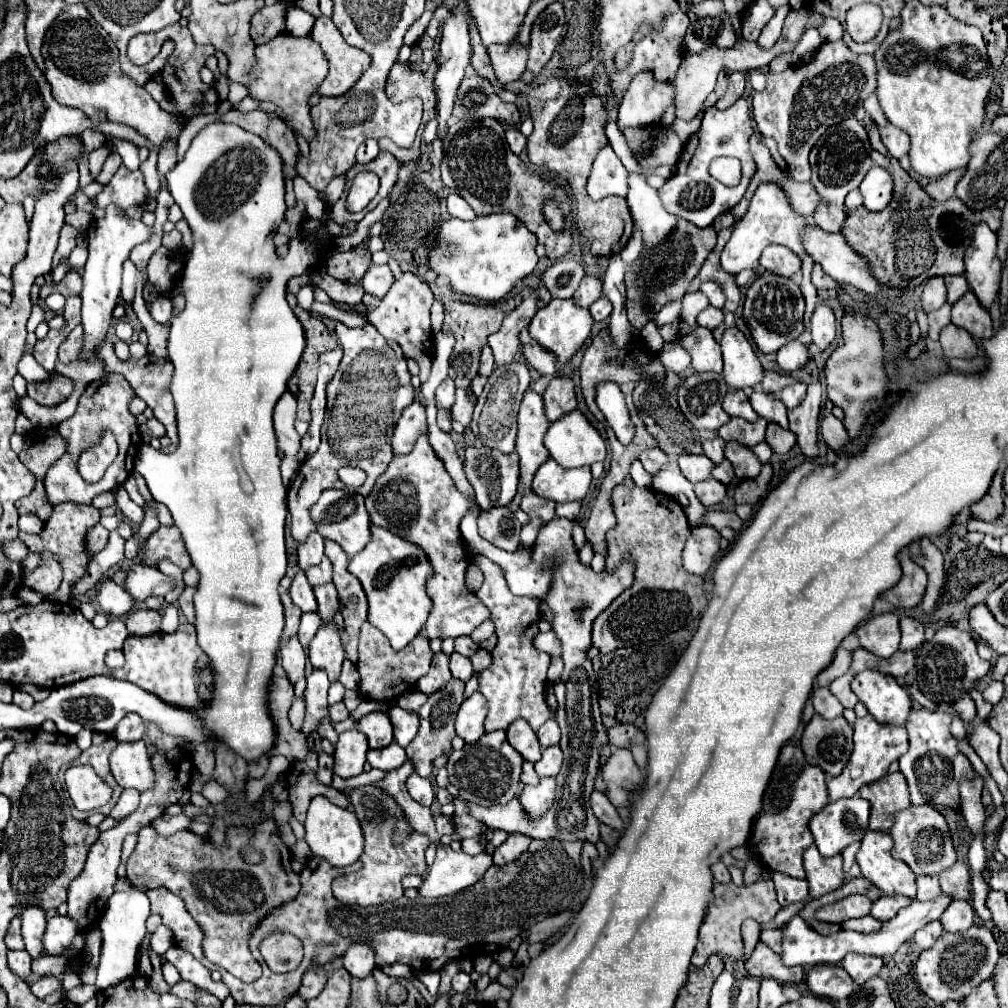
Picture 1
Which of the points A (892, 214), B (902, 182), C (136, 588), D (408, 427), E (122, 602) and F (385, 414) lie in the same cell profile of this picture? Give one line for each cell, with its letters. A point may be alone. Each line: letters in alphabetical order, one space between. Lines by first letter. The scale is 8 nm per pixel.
A B
C
D
E
F

